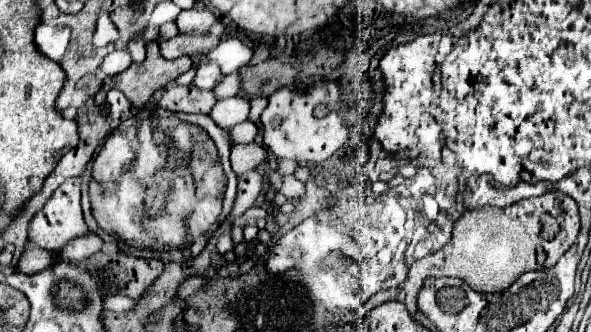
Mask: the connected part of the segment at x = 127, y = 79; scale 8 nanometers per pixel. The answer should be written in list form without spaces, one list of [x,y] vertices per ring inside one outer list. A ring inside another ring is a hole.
[[[150,41],[148,47],[146,47],[146,59],[144,59],[142,63],[132,63],[126,71],[122,71],[122,73],[112,75],[111,77],[108,76],[104,79],[100,93],[95,97],[95,103],[97,105],[100,105],[101,103],[102,105],[105,104],[108,91],[116,87],[118,91],[122,91],[122,93],[130,99],[132,105],[136,105],[136,107],[144,107],[156,89],[166,87],[166,85],[172,83],[178,75],[186,73],[190,67],[192,67],[192,61],[190,61],[188,55],[182,55],[180,59],[168,61],[168,59],[164,59],[164,57],[160,55],[160,51],[158,51],[158,43],[156,43],[156,41]]]

